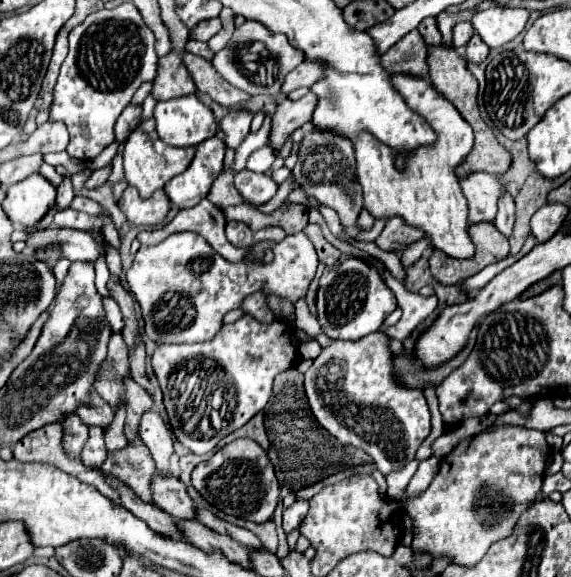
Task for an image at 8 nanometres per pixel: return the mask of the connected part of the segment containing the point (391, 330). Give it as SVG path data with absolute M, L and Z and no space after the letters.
M383 266L381 268L381 278L385 280L385 284L391 288L391 292L395 294L397 302L399 302L399 308L403 310L403 316L401 320L395 324L395 326L389 326L389 328L381 328L381 332L389 338L397 338L397 340L403 340L411 334L411 330L421 322L425 320L435 308L437 308L437 298L431 296L431 298L423 298L419 294L413 294L409 292L397 278L391 276L391 272Z

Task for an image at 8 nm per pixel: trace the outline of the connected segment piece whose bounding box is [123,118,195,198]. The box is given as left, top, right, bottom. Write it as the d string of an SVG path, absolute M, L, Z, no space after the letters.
M143 120L129 136L129 140L123 146L123 168L125 168L125 180L129 186L135 186L143 198L149 198L155 190L163 188L173 176L181 174L185 168L189 168L191 160L195 156L195 148L171 148L169 144L163 144L159 140L155 130L155 120Z

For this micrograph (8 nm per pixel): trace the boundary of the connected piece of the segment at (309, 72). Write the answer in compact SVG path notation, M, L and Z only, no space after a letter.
M303 62L299 64L293 72L287 74L283 86L281 86L281 92L283 94L289 94L301 86L305 88L311 88L311 84L315 84L321 76L323 76L323 64L317 64L317 62Z

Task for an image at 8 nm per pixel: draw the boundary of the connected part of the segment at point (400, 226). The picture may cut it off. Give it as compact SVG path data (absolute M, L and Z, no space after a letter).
M389 220L383 228L383 232L379 234L379 238L375 240L375 244L385 250L385 252L399 252L403 250L405 246L417 242L423 238L423 232L417 230L417 228L411 228L411 226L405 226L403 220Z

